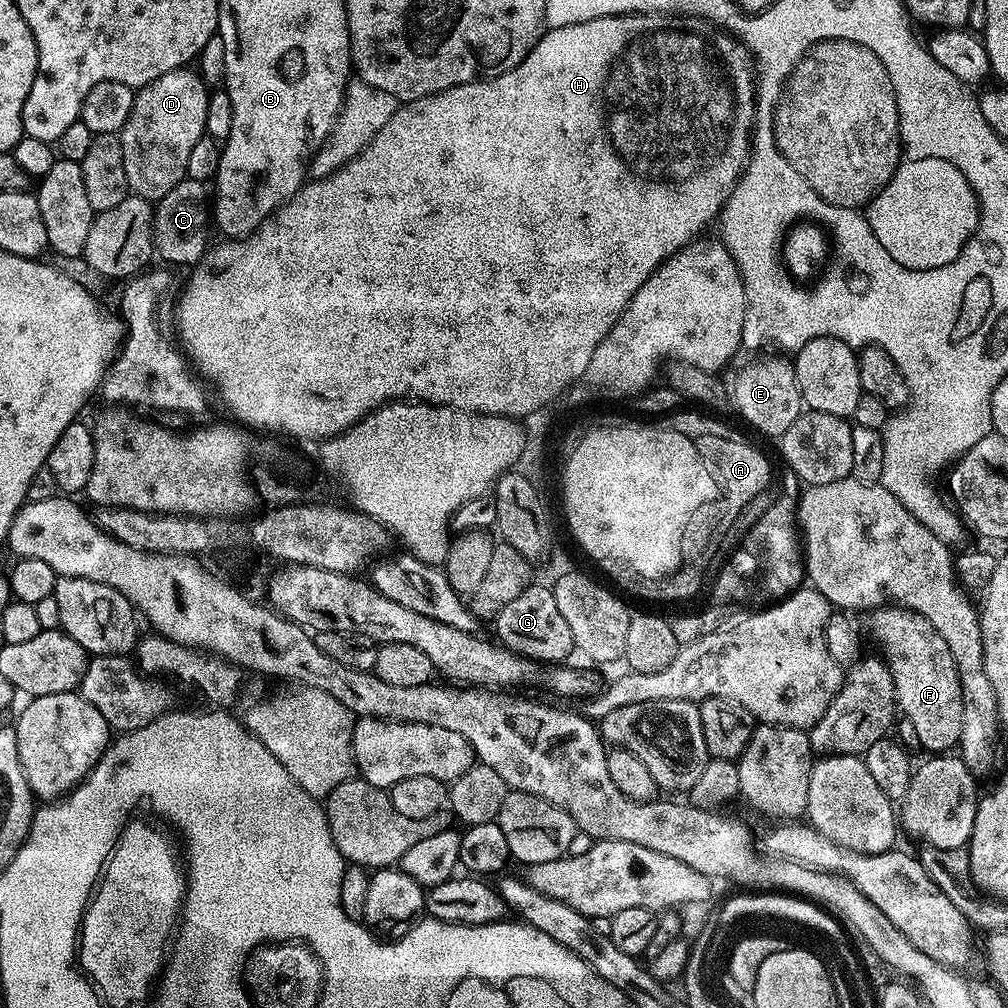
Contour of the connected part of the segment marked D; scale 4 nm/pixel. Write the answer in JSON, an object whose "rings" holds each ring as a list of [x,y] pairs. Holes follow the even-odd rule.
{"rings":[[[191,67],[175,68],[136,92],[130,118],[126,118],[118,135],[122,162],[126,162],[126,182],[131,195],[157,201],[178,182],[186,179],[190,150],[206,134],[208,91],[199,73]],[[192,71],[192,72],[191,72]]]}

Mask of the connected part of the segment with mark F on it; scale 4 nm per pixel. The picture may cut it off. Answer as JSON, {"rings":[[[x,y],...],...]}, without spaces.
{"rings":[[[881,606],[877,607],[872,612],[872,628],[876,631],[876,636],[880,639],[880,644],[884,647],[884,653],[882,653],[883,659],[886,661],[888,668],[892,671],[892,677],[894,678],[894,690],[896,691],[896,702],[899,711],[903,715],[910,718],[910,722],[914,722],[914,730],[918,730],[918,742],[920,748],[923,751],[928,751],[928,754],[948,754],[953,751],[959,745],[960,742],[960,731],[964,726],[964,697],[960,695],[960,679],[958,678],[958,670],[956,669],[956,663],[954,658],[950,654],[950,646],[946,646],[946,642],[938,644],[938,648],[932,648],[932,652],[936,654],[928,654],[930,646],[936,646],[934,640],[928,640],[928,638],[922,638],[918,630],[904,630],[904,622],[908,620],[908,615],[912,612],[911,609],[901,606]]]}

